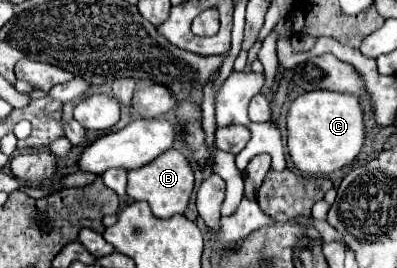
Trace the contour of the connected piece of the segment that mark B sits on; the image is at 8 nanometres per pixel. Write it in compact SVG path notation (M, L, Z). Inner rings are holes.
M168 149L166 153L150 161L150 165L144 165L128 173L128 187L126 187L128 197L132 201L148 201L152 213L162 219L172 217L176 213L184 213L192 191L194 191L194 169L188 163L188 159L176 149Z

